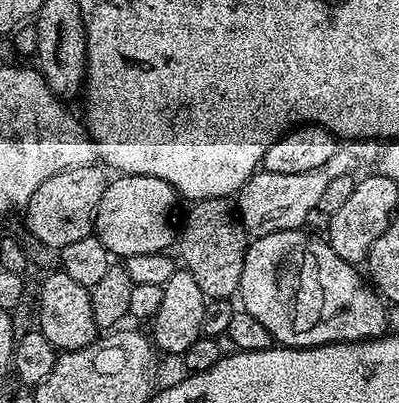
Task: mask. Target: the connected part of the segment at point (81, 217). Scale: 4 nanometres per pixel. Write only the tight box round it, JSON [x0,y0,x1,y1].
[25,164,108,250]

